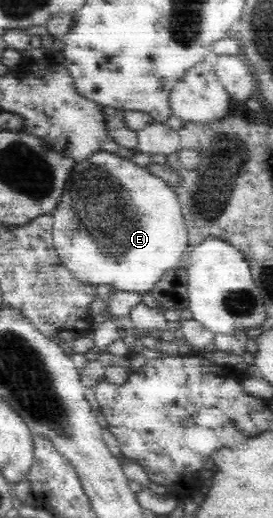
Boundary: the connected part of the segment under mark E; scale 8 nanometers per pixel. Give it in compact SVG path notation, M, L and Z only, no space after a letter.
M97 153L78 162L72 168L61 202L52 215L55 251L78 281L90 285L103 284L115 290L135 292L142 297L150 294L167 270L184 266L190 250L179 199L171 186L131 159L126 161L113 154Z

